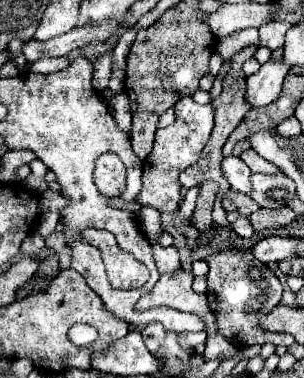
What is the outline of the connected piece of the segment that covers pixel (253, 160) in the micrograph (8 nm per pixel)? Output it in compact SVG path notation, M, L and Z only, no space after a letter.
M246 149L240 159L252 169L252 171L260 171L260 173L276 173L276 165L272 165L270 161L266 161L264 157L260 157L254 149Z

